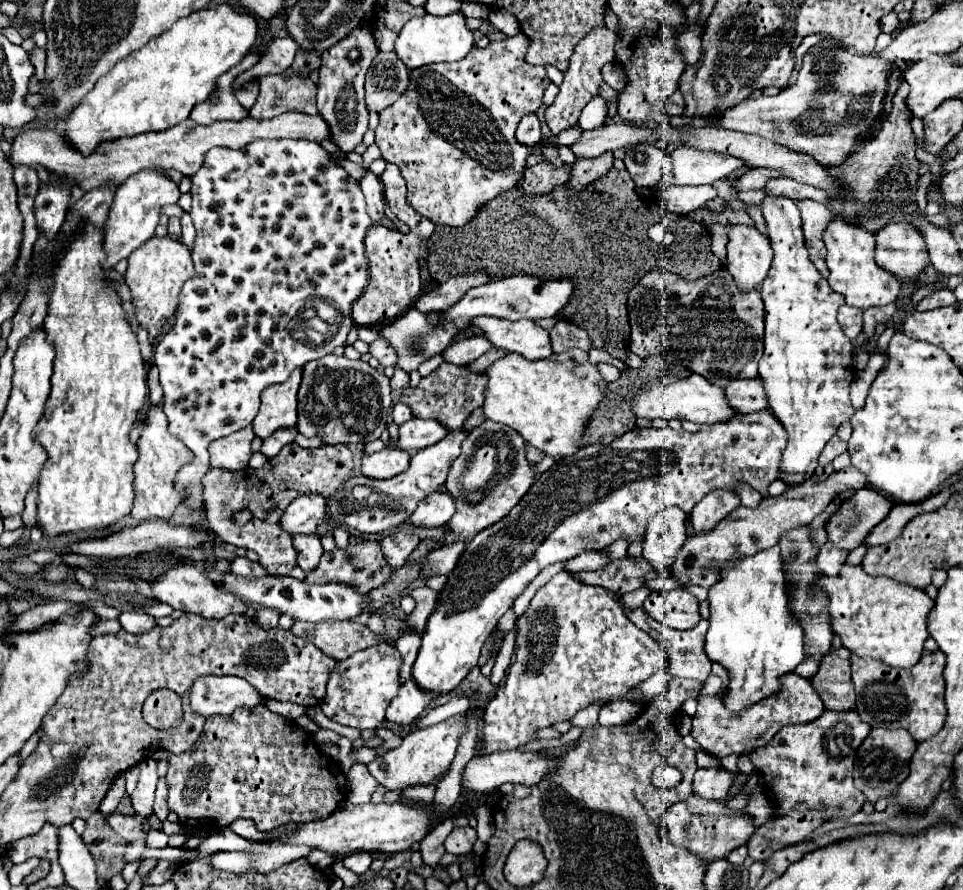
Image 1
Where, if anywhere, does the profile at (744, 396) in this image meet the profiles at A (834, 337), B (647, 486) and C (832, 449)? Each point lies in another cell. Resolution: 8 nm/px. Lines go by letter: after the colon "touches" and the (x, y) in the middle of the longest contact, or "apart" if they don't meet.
A: touches (764, 391)
B: touches (753, 412)
C: apart

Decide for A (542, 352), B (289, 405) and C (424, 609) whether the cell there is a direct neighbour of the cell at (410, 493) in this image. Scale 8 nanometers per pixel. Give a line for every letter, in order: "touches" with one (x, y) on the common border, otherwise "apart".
A: apart
B: apart
C: apart

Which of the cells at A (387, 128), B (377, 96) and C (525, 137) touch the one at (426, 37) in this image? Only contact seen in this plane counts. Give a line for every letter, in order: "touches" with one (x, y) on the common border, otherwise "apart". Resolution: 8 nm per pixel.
A: touches (443, 61)
B: touches (402, 61)
C: apart

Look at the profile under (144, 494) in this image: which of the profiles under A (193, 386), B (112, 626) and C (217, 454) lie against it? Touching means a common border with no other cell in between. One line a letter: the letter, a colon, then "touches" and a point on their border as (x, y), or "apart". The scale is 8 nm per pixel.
A: touches (185, 445)
B: apart
C: apart

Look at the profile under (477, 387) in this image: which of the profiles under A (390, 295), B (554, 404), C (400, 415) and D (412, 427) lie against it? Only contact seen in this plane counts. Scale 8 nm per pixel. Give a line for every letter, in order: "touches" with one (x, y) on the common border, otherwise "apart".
A: apart
B: touches (484, 389)
C: touches (408, 406)
D: touches (434, 420)

